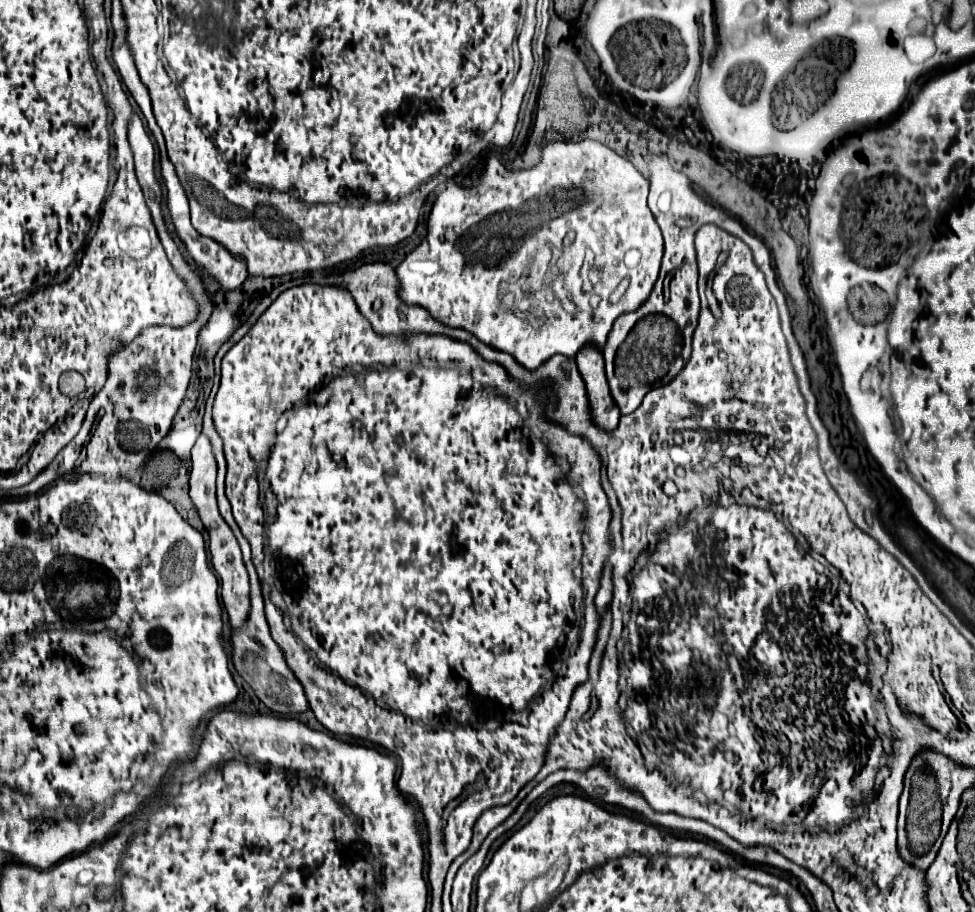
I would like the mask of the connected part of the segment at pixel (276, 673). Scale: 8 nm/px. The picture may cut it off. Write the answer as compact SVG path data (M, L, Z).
M252 586L252 618L248 618L248 628L244 632L232 632L232 662L238 674L254 688L256 696L276 714L290 716L310 710L304 688L298 684L294 672L286 664L284 652L272 640L270 628L264 616L262 586Z

